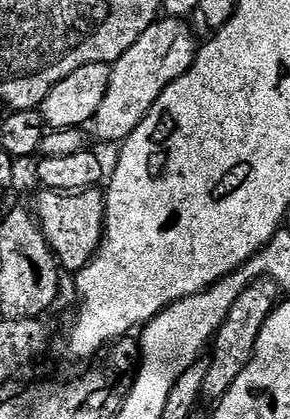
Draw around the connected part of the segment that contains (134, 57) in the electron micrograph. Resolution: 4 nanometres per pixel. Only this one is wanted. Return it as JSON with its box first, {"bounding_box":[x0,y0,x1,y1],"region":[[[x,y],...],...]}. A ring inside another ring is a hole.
{"bounding_box":[91,18,199,144],"region":[[[158,18],[156,23],[151,24],[141,34],[139,41],[135,41],[135,45],[131,45],[131,49],[127,49],[127,53],[123,53],[123,57],[119,57],[117,62],[112,64],[113,72],[107,85],[107,97],[103,97],[103,105],[99,105],[91,120],[94,136],[97,134],[105,143],[120,144],[143,121],[151,105],[159,101],[163,89],[167,89],[169,83],[174,83],[179,77],[183,77],[183,73],[189,71],[194,57],[197,56],[199,43],[198,40],[193,40],[193,31],[187,23],[184,18]]]}

